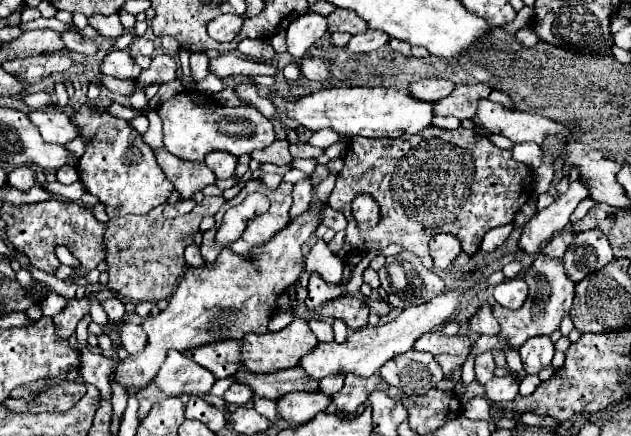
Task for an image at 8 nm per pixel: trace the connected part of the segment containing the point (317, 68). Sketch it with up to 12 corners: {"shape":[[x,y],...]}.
{"shape":[[304,57],[302,77],[326,81],[330,77],[326,63],[318,57]]}

